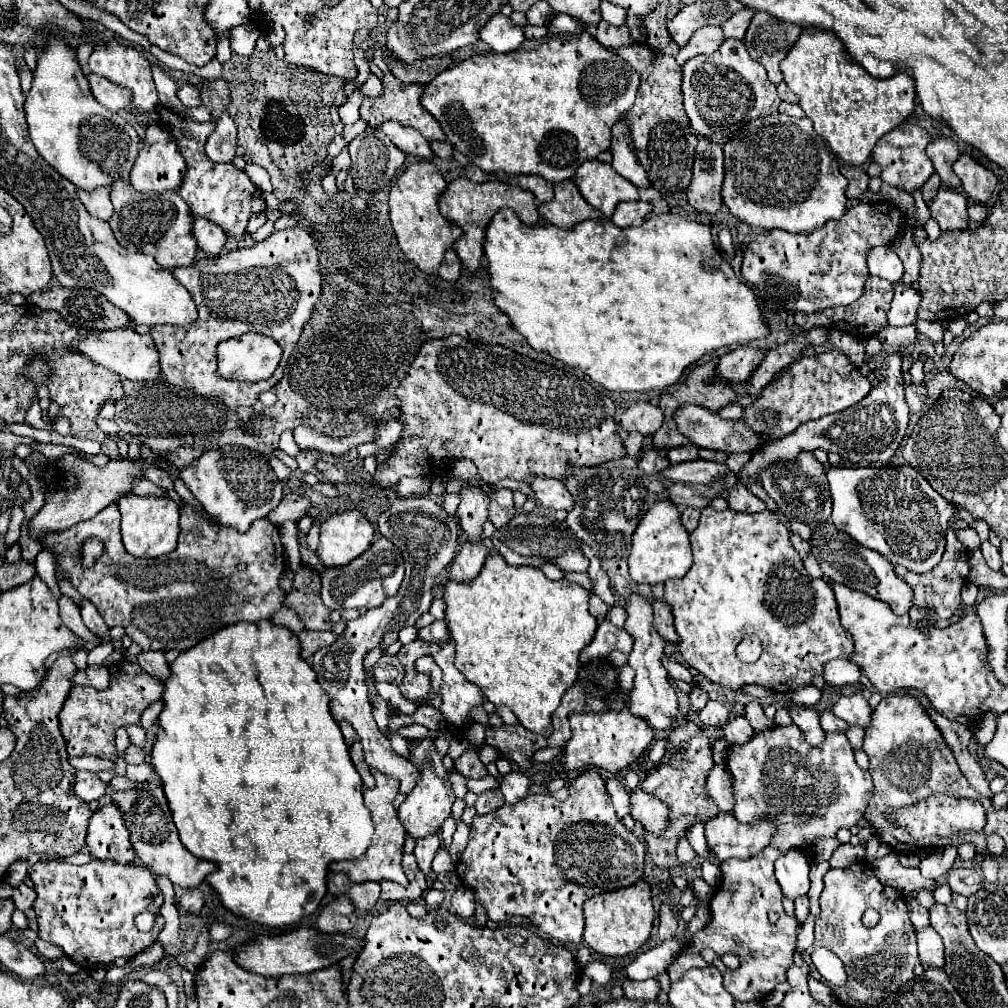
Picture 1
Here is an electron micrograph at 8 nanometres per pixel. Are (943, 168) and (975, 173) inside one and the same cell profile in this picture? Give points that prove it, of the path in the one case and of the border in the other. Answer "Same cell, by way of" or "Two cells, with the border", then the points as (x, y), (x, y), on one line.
Two cells, with the border (961, 155), (959, 156), (959, 159), (953, 164), (954, 173), (960, 178), (960, 183), (962, 186), (961, 191)

